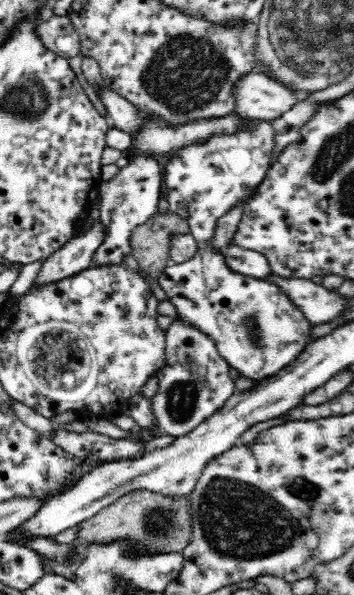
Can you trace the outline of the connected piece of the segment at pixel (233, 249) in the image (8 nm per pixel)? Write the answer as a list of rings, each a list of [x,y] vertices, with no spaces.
[[[234,245],[227,246],[223,252],[226,265],[230,266],[230,270],[236,273],[258,280],[267,279],[268,276],[272,275],[270,263],[264,254]]]

